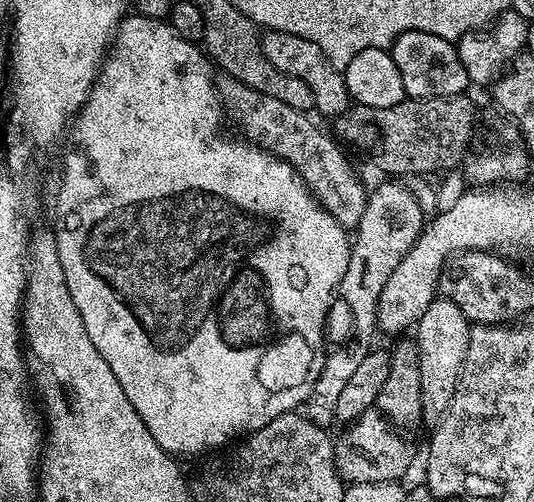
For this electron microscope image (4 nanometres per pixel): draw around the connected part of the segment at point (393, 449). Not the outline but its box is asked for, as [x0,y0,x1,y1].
[333,408,413,484]

